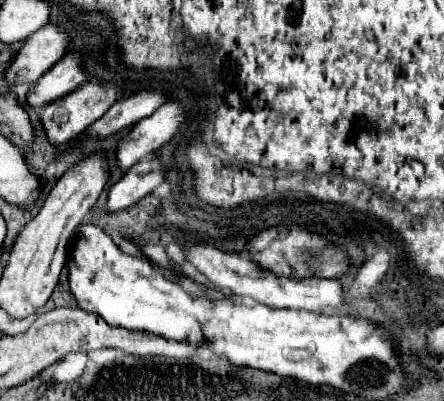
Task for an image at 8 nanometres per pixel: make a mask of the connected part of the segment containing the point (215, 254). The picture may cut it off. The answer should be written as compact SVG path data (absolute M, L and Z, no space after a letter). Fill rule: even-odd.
M192 245L186 249L186 259L208 277L216 287L228 287L236 297L250 297L274 309L306 309L320 311L324 307L338 309L342 305L342 285L336 279L282 279L272 275L272 271L262 269L254 261L246 261L242 255L226 253L210 245Z

